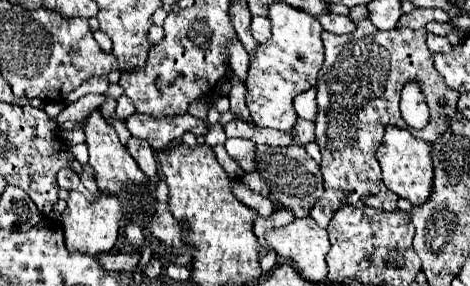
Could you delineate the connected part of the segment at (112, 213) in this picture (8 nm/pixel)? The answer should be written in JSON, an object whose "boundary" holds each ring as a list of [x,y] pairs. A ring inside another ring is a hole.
{"boundary":[[[72,190],[70,198],[68,198],[68,206],[62,212],[60,224],[64,228],[68,250],[80,250],[86,254],[100,254],[100,252],[112,250],[112,246],[116,244],[120,220],[122,220],[122,206],[116,196],[106,196],[106,194],[98,192],[96,200],[88,202],[82,192]]]}

